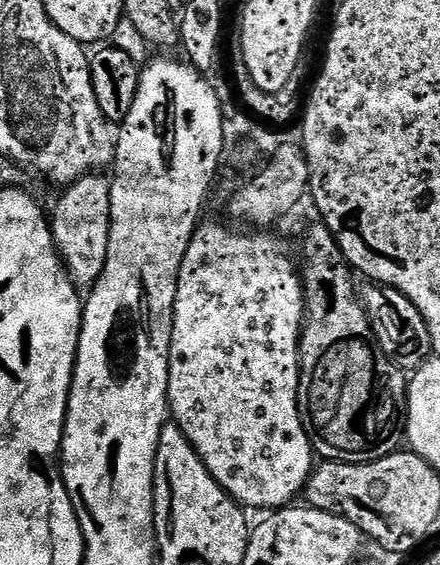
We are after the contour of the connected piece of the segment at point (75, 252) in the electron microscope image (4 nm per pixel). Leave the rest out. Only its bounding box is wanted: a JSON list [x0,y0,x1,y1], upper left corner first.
[50,173,111,289]

